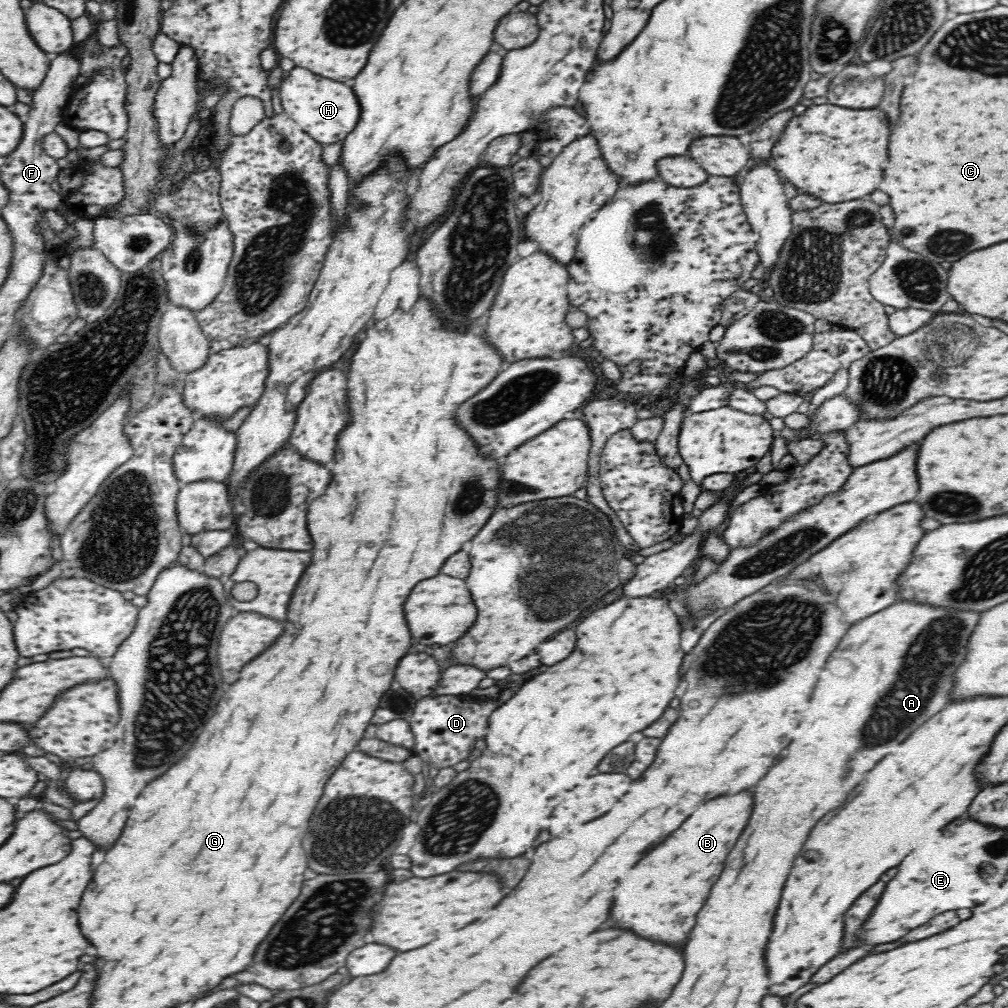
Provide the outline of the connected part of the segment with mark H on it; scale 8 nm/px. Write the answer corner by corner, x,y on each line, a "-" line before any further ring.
294,68
282,80
280,86
280,100
292,120
296,120
304,132
320,144
332,144
344,140
360,120
360,104
352,90
352,86
328,80
324,76
316,76
306,68

